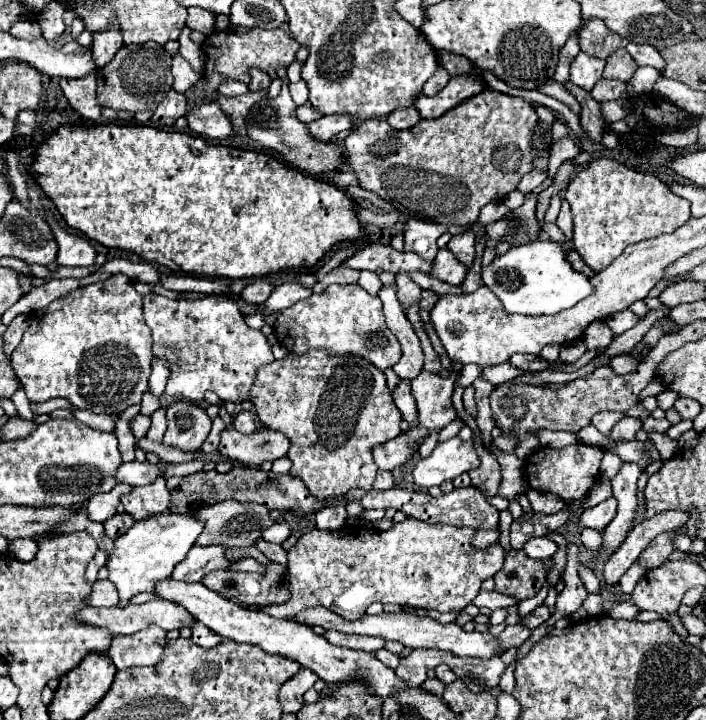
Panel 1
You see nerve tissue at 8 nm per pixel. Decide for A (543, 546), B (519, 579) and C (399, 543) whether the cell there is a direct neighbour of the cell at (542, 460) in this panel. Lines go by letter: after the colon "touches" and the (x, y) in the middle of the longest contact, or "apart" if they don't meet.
A: apart
B: apart
C: apart

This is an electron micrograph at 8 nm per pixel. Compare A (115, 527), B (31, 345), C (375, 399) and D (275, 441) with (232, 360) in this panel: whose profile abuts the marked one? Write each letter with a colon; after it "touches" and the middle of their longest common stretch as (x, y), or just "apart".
A: apart
B: touches (149, 328)
C: touches (255, 377)
D: apart

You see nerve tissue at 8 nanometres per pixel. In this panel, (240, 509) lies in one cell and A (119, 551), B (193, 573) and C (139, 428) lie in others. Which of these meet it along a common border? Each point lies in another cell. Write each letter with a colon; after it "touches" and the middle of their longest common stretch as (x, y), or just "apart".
A: touches (203, 527)
B: touches (210, 545)
C: apart

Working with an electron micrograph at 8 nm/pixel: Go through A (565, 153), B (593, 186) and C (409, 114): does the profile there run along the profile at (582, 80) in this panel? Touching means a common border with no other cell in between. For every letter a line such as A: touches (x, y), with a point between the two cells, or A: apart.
A: apart
B: apart
C: apart

